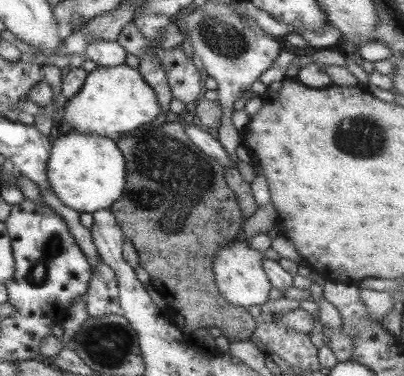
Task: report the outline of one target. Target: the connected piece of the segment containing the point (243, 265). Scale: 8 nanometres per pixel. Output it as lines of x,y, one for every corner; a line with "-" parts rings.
242,237
233,240
221,249
217,249
213,259
215,286
221,296
229,301
229,304
247,310
249,306
254,304
261,306
269,300
268,292
272,286
263,272
263,267
261,267
261,258
263,258
263,254
251,249

